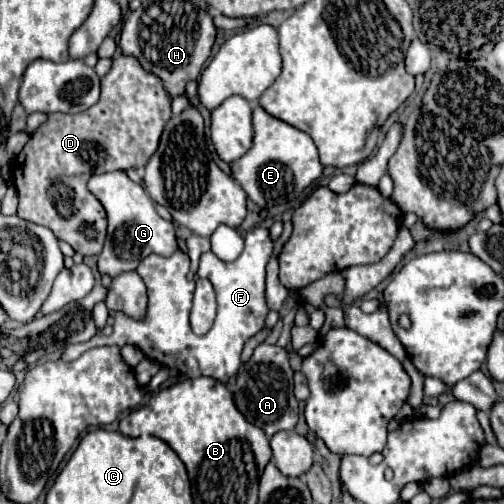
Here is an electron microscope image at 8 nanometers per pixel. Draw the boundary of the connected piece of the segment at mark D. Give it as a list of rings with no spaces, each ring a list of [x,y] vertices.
[[[119,56],[119,58],[115,58],[113,64],[111,64],[111,70],[109,70],[101,80],[103,80],[101,98],[99,98],[99,102],[97,102],[95,106],[91,106],[89,110],[79,112],[79,114],[49,114],[47,122],[41,124],[41,126],[31,134],[31,140],[25,144],[25,148],[21,150],[21,154],[19,154],[19,156],[15,158],[15,162],[13,162],[13,184],[15,184],[17,192],[19,192],[17,216],[21,216],[23,220],[29,220],[29,222],[47,226],[59,240],[69,242],[69,244],[73,246],[73,250],[79,252],[79,254],[83,254],[83,256],[95,256],[95,254],[99,254],[101,248],[103,248],[105,236],[107,236],[107,214],[105,214],[101,202],[95,200],[95,196],[87,190],[87,180],[89,180],[93,174],[97,174],[97,172],[127,170],[127,168],[137,168],[137,170],[141,170],[141,168],[149,162],[149,158],[153,156],[153,152],[157,150],[157,144],[159,144],[159,136],[161,136],[161,132],[163,132],[163,126],[165,126],[167,120],[171,118],[171,98],[169,98],[169,94],[165,92],[161,80],[159,80],[155,74],[145,72],[145,70],[141,68],[141,64],[139,64],[133,56]]]

